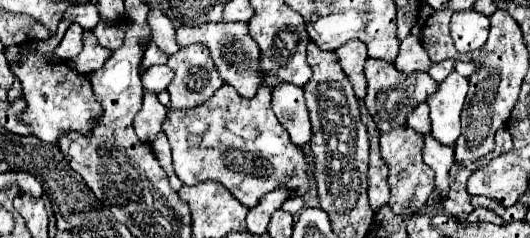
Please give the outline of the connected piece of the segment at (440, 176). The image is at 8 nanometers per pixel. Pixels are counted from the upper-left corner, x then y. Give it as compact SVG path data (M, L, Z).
M432 133L426 137L424 145L424 163L436 173L436 193L446 195L448 191L448 169L454 165L452 145L440 145Z

